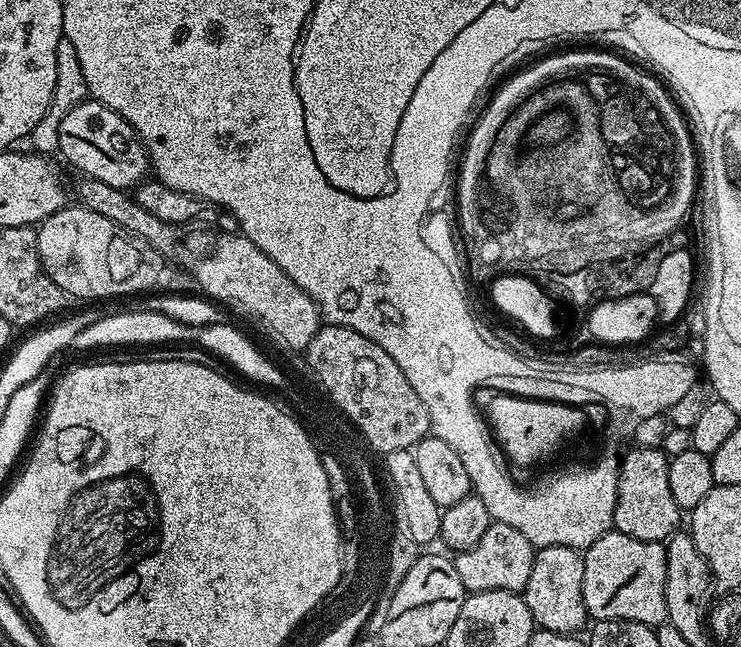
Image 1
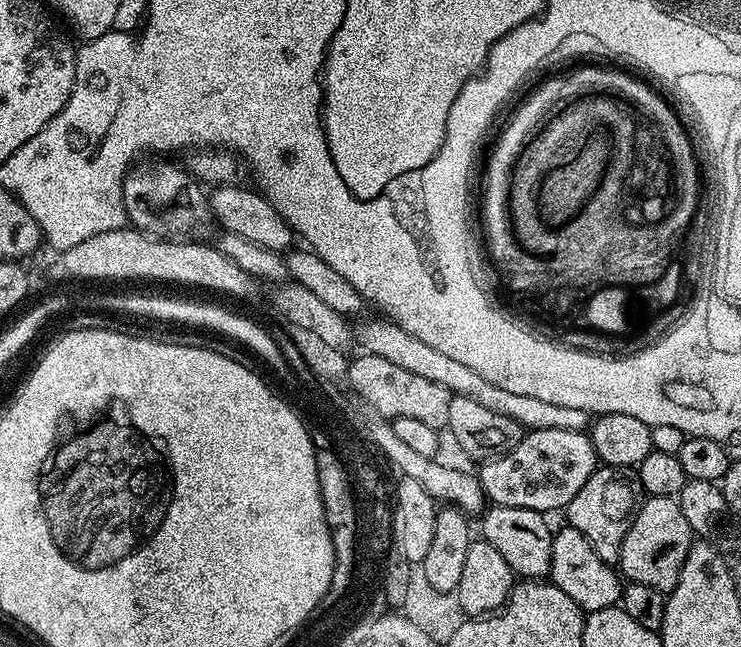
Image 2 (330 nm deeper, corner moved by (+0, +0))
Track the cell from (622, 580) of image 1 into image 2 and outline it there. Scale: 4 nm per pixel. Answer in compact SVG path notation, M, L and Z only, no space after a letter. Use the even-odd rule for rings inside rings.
M570 526L556 528L552 538L552 553L550 554L550 580L562 590L569 598L574 598L574 602L579 608L584 609L585 613L597 612L603 608L611 608L619 605L620 594L622 591L622 576L613 565L602 562L598 554Z

